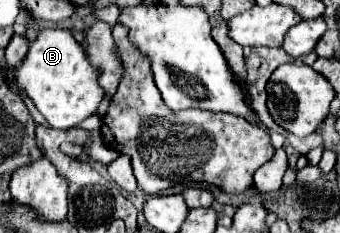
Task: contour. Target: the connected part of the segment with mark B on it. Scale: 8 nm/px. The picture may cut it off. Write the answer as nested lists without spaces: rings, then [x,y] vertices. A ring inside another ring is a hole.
[[[44,29],[30,45],[26,59],[18,69],[18,83],[24,87],[50,127],[66,131],[96,113],[96,107],[104,97],[100,73],[102,71],[90,63],[86,49],[74,39],[70,31]]]

